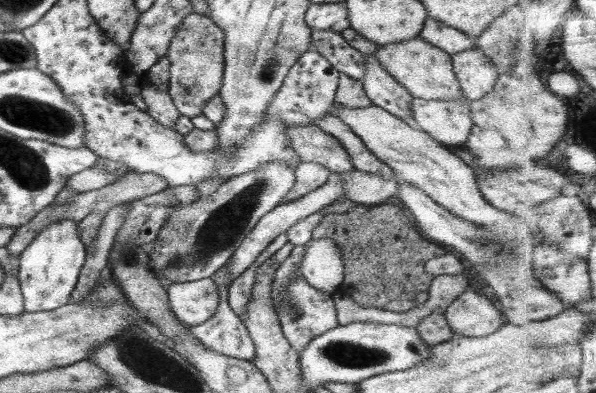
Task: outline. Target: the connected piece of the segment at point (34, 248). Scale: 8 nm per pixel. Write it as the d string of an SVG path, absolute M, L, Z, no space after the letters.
M59 220L53 225L43 227L43 231L19 255L17 277L27 312L51 311L69 303L87 257L75 223L77 222L73 220Z

